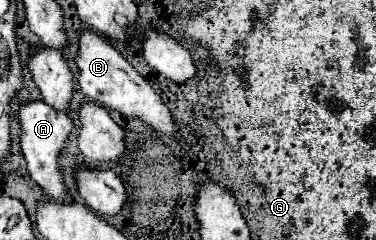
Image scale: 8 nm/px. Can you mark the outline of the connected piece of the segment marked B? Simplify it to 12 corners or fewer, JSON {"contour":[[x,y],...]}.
{"contour":[[78,30],[80,90],[176,136],[170,110],[110,42]]}

